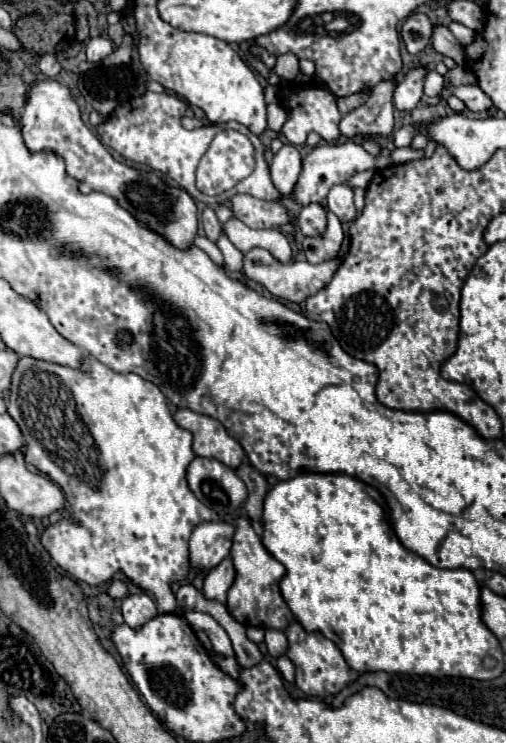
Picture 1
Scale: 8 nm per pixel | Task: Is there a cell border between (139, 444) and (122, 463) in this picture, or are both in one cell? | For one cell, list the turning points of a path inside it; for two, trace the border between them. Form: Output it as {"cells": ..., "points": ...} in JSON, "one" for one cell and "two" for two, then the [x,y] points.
{"cells":"one","points":[[125,457]]}

